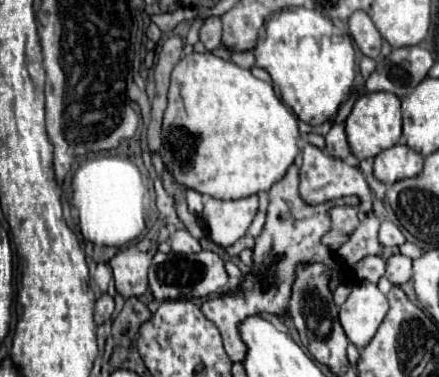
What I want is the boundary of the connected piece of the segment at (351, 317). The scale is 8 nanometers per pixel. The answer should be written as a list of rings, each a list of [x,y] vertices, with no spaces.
[[[361,281],[351,287],[347,301],[339,307],[339,321],[353,345],[367,345],[387,311],[387,297],[377,289],[377,285]]]

